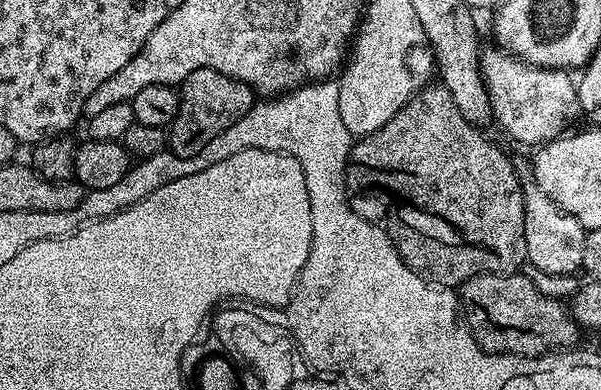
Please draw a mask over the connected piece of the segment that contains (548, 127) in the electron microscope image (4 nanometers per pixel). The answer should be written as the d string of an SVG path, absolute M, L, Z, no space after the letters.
M496 45L480 51L480 72L486 85L486 93L490 97L492 119L500 122L500 127L516 143L536 143L543 145L559 139L565 134L568 122L578 112L576 102L576 83L567 70L558 67L535 67L520 59L517 55L509 55L507 51Z

